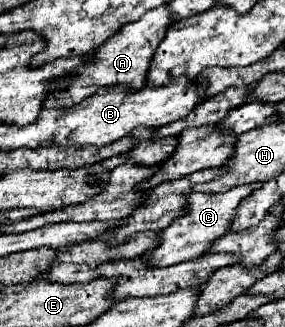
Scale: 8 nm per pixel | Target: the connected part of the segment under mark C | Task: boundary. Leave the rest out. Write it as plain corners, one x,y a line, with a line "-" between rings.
253,183
249,187
233,187
227,193
193,193
193,195
189,195
189,207
187,207
185,215
181,215
167,229
163,229
163,235
161,235
163,245
145,253
141,259
149,261
157,267
169,267
173,263
183,263
183,261
205,255
209,251
209,247
213,245
213,241
217,241
221,235
225,235
229,231
229,223
235,215
237,203
241,203
241,199
251,195
257,187
261,187
261,183

